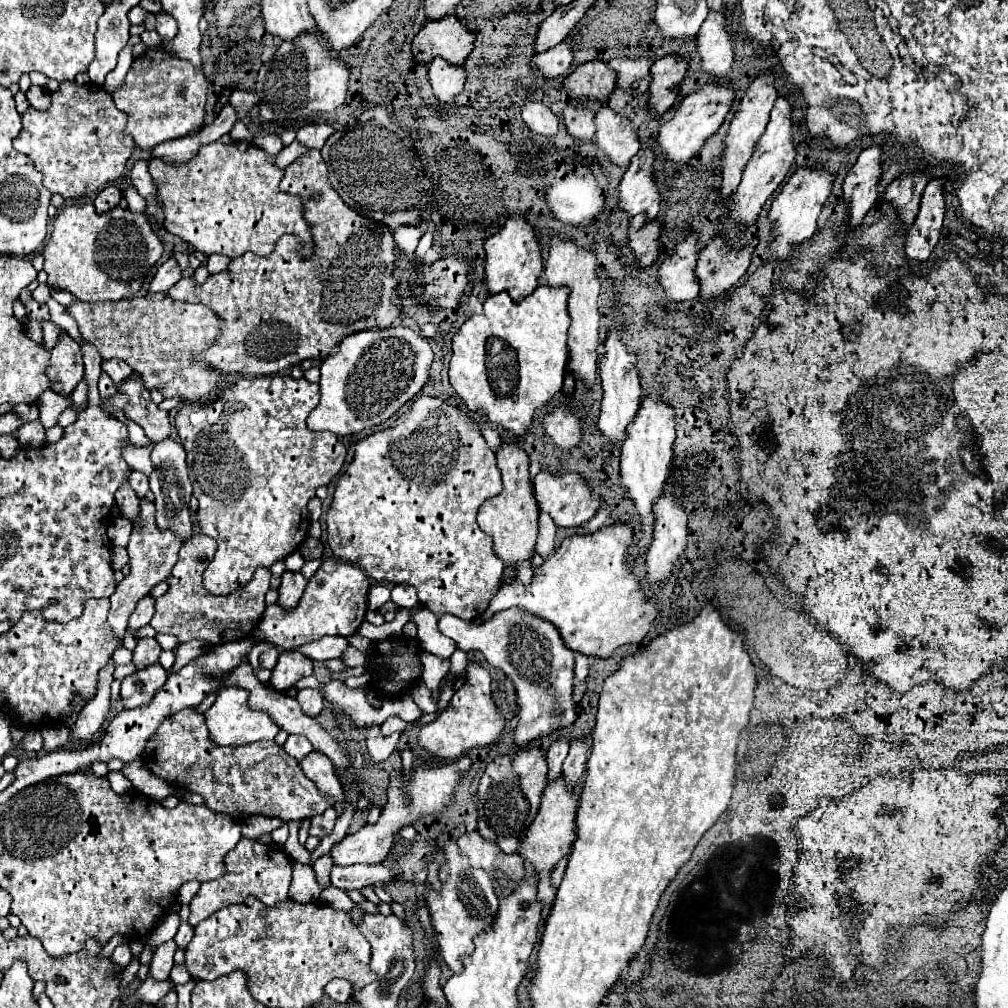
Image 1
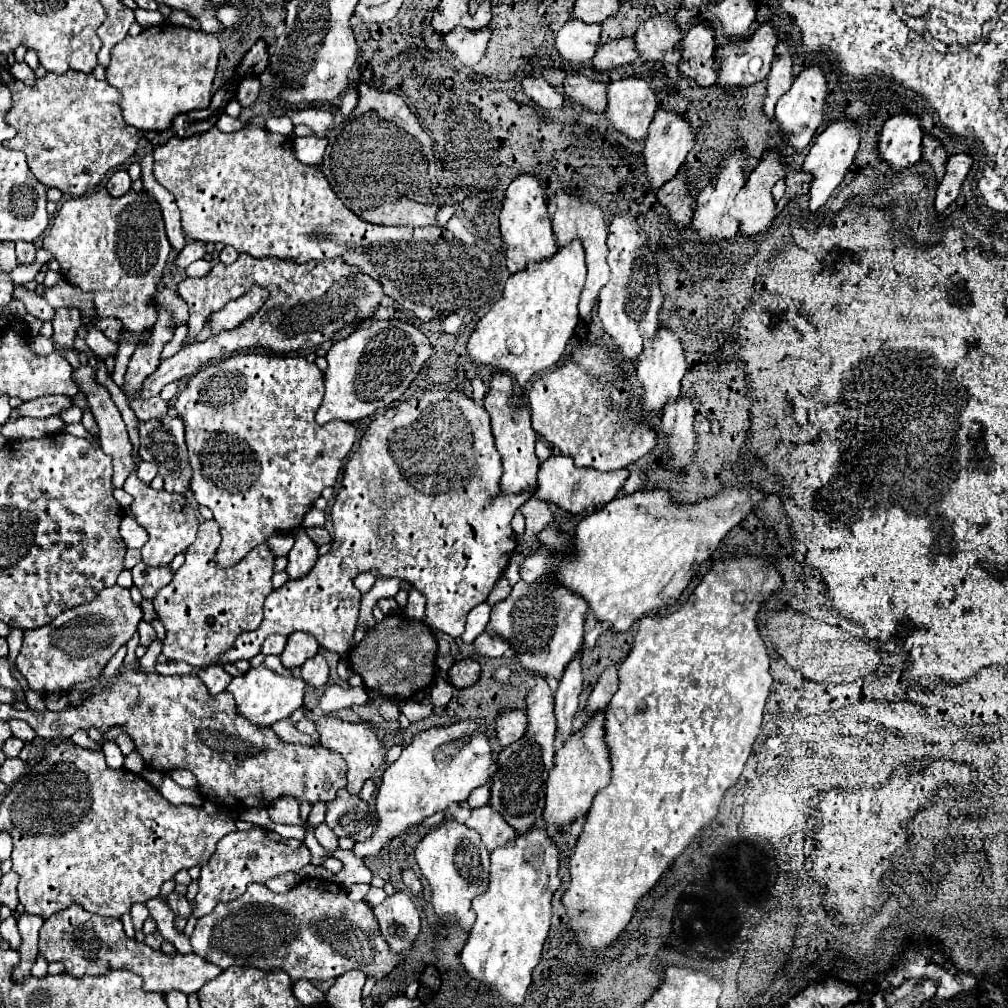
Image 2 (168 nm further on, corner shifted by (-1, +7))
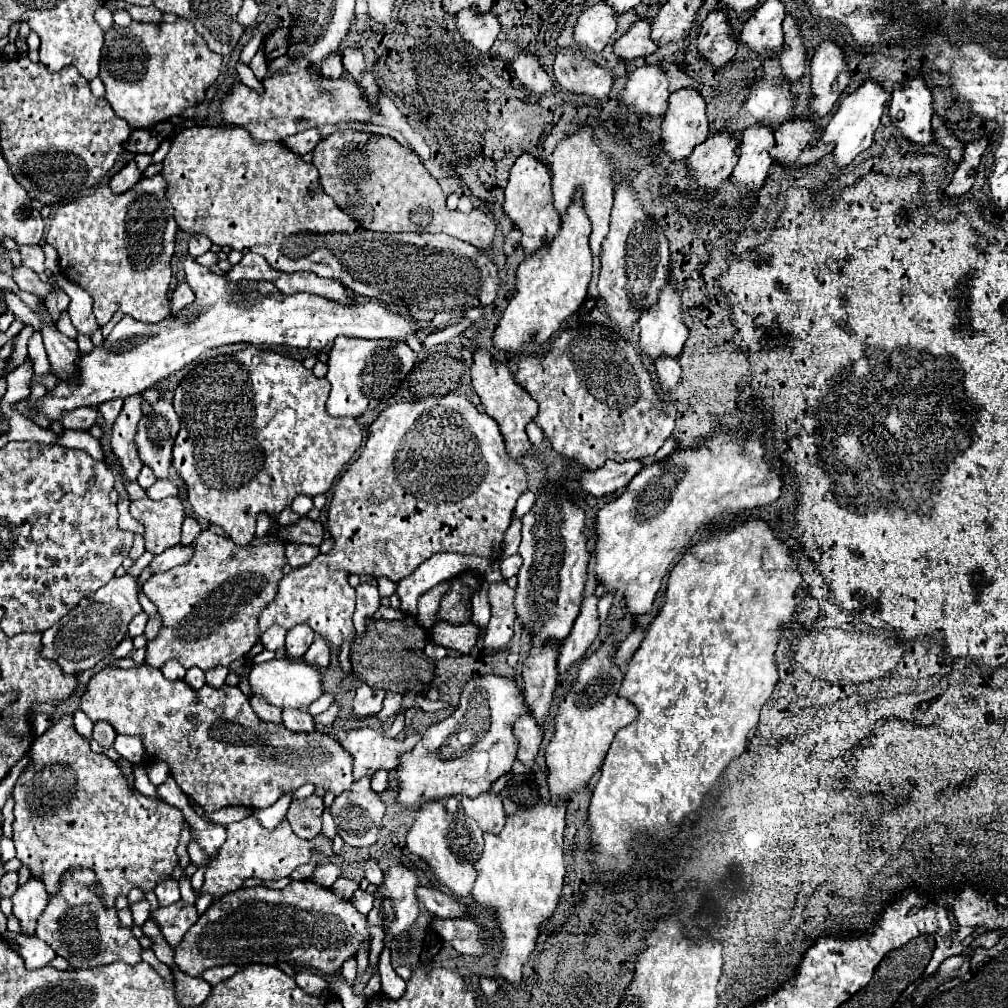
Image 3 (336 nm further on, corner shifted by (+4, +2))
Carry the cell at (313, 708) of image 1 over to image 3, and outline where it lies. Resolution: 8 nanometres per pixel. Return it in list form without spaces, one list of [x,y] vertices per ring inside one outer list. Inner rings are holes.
[[[316,638],[312,642],[312,646],[308,648],[308,652],[304,654],[306,664],[310,664],[314,668],[326,668],[328,666],[328,658],[330,658],[330,646],[322,638]]]

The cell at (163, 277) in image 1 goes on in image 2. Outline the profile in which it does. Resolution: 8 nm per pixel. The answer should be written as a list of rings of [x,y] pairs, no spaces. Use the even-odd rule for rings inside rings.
[[[191,241],[191,243],[187,243],[187,245],[185,245],[185,249],[177,255],[177,267],[185,269],[185,267],[187,267],[187,265],[191,265],[193,261],[203,259],[203,257],[205,257],[205,253],[207,253],[205,243],[201,243],[201,241]]]

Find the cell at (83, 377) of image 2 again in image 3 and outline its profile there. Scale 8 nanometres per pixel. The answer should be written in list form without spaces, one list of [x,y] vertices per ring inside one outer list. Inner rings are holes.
[[[44,308],[42,336],[44,336],[50,370],[56,376],[74,376],[74,364],[78,364],[78,352],[80,352],[78,344],[56,330],[54,322],[46,314],[46,308]]]

